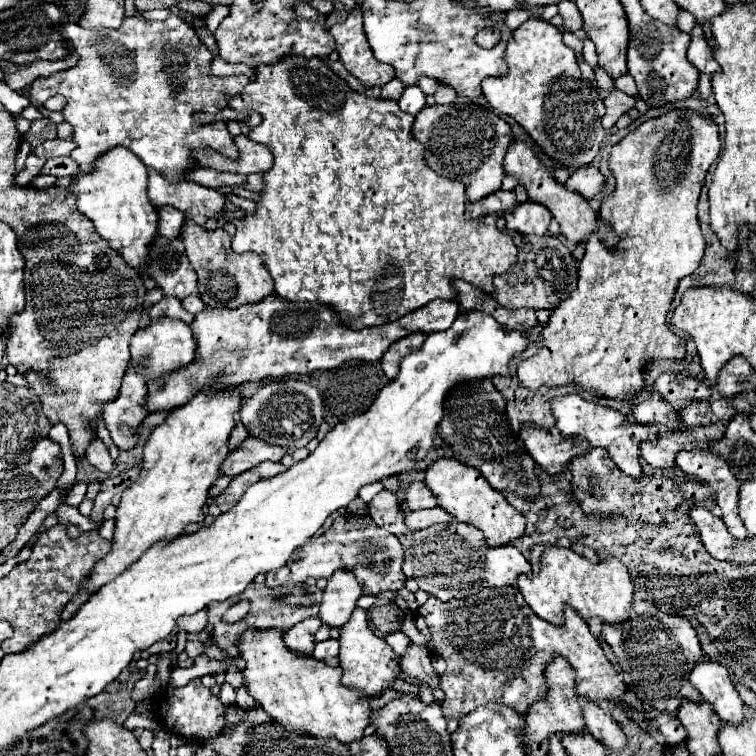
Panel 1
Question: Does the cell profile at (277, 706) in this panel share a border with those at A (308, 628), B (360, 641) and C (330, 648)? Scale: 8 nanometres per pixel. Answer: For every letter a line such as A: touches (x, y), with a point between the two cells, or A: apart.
A: touches (293, 649)
B: touches (347, 684)
C: touches (322, 659)

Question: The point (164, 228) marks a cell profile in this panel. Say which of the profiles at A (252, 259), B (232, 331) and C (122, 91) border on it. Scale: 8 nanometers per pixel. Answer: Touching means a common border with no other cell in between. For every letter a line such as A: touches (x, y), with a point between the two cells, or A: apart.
A: touches (181, 226)
B: apart
C: apart

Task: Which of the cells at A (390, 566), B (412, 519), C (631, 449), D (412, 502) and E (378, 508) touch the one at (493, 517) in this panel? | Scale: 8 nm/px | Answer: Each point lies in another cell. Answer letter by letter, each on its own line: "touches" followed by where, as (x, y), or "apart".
A: apart
B: touches (447, 512)
C: apart
D: touches (431, 492)
E: touches (482, 534)

